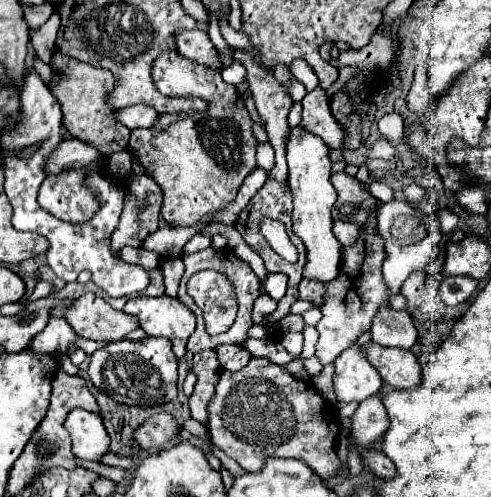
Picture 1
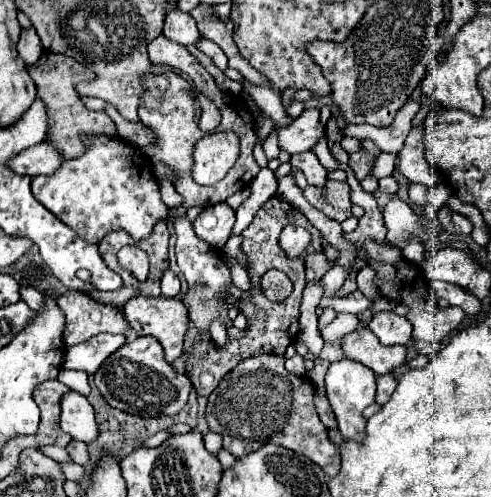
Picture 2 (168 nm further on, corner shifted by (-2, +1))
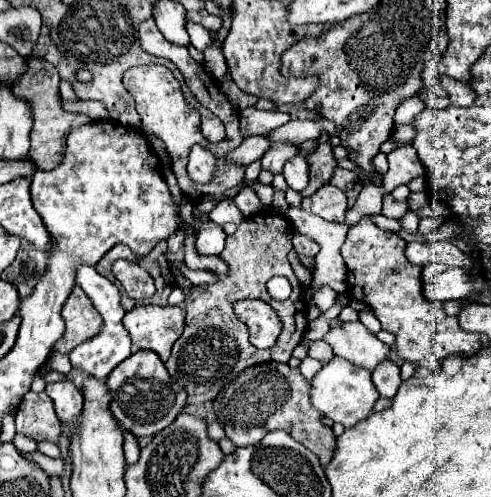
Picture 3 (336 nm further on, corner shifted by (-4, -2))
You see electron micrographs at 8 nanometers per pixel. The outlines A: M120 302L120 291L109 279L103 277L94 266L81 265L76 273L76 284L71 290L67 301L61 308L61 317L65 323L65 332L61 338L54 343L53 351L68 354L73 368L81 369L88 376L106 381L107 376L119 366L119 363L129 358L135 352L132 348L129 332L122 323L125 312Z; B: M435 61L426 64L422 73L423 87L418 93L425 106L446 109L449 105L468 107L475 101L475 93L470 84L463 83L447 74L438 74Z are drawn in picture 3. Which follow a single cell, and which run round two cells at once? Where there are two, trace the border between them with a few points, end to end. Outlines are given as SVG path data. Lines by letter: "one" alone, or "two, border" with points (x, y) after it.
A: two, border (75, 284), (101, 317), (101, 325), (96, 334), (78, 344), (68, 354)
B: two, border (438, 74), (437, 80), (451, 104)

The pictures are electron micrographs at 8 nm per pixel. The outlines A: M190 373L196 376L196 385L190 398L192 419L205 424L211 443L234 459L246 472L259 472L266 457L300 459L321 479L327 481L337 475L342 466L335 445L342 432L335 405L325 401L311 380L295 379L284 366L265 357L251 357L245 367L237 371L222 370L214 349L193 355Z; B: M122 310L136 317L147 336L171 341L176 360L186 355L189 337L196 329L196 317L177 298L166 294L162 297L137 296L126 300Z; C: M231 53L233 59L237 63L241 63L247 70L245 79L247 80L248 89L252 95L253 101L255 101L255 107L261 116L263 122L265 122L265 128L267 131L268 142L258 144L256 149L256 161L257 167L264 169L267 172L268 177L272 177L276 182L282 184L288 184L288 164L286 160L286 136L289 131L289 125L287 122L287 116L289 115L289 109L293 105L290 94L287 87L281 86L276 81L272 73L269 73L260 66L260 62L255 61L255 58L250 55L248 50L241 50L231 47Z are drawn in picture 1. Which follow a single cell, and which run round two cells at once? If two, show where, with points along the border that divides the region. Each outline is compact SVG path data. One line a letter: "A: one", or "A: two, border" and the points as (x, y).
A: two, border (222, 370), (206, 407), (207, 416), (205, 423)
B: one
C: two, border (268, 142), (274, 152), (274, 165), (268, 174)

